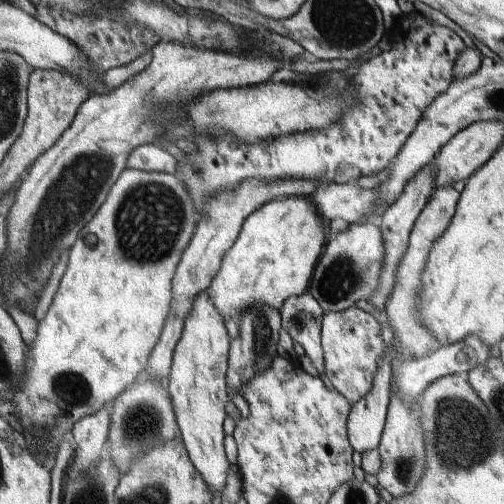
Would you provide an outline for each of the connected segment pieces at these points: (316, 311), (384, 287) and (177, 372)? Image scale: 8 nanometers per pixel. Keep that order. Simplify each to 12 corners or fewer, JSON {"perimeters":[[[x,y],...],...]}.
{"perimeters":[[[309,293],[279,310],[282,326],[322,374],[324,309]],[[430,161],[379,217],[383,258],[368,302],[380,312],[392,292],[409,234],[435,189]],[[193,300],[167,392],[196,470],[221,495],[230,336]]]}

